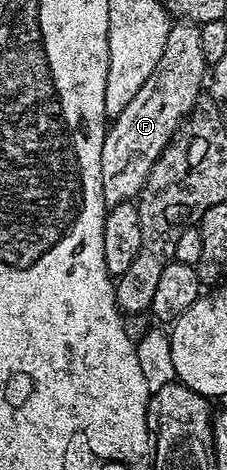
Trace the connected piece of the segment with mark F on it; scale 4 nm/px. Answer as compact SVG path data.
M187 20L177 21L170 28L170 36L166 36L162 56L156 59L154 72L134 92L134 100L122 108L117 118L111 119L104 135L102 144L102 184L104 185L104 200L109 207L114 207L120 202L133 201L139 195L141 188L146 184L146 176L150 176L150 168L162 156L162 152L170 144L170 140L176 135L176 129L181 122L188 117L194 104L202 96L202 82L200 77L205 77L206 63L202 52L202 39L200 37L200 26L195 22Z

